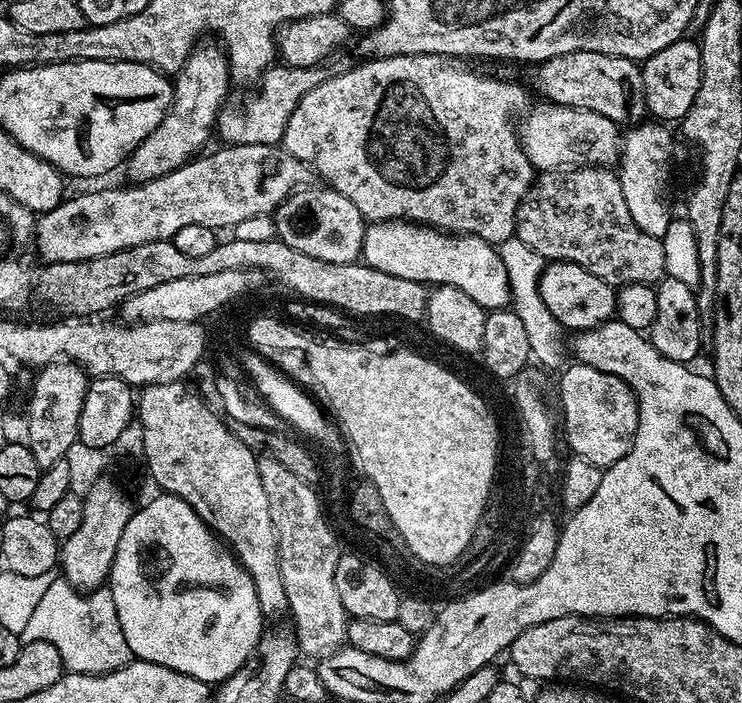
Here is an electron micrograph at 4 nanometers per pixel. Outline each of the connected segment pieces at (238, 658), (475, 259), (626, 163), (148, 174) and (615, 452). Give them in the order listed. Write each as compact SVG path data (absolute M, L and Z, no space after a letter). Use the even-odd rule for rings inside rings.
M156 494L149 504L144 504L133 511L130 522L126 522L126 530L122 530L122 538L118 542L118 550L114 554L110 587L114 598L114 610L118 610L118 626L122 626L122 634L126 634L126 646L130 646L133 657L137 660L154 662L158 666L166 666L175 672L190 674L190 678L198 678L209 686L219 686L230 674L234 674L252 656L260 635L266 631L266 618L258 606L258 594L254 594L254 582L250 574L246 574L240 561L232 554L232 549L198 518L196 511L182 498L167 494Z
M406 220L372 222L364 229L362 260L370 268L377 268L386 274L394 274L394 278L410 278L425 286L441 284L454 286L458 290L462 290L462 294L470 294L470 298L474 298L474 302L478 302L478 306L482 306L486 310L506 308L510 304L508 274L499 251L477 236L449 234Z
M650 123L652 124L640 124L623 133L622 143L618 148L618 175L622 198L626 198L630 218L634 218L638 230L646 230L646 234L663 238L674 219L672 188L668 185L668 171L671 170L673 161L670 159L669 149L664 149L664 128L659 123Z
M204 44L198 48L185 60L180 71L175 73L172 105L166 118L162 118L160 125L135 148L126 161L128 176L132 179L129 181L137 185L145 184L147 180L156 180L187 164L212 136L212 127L228 96L230 69L227 55L219 47L216 49Z
M579 362L570 364L559 373L560 408L564 411L563 435L564 432L568 435L573 457L580 457L601 469L608 468L625 456L636 437L640 421L636 396L631 386L614 374L606 374Z

